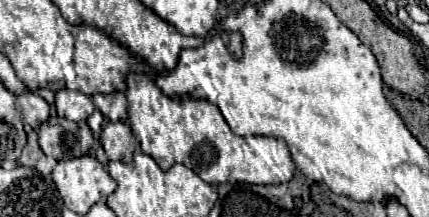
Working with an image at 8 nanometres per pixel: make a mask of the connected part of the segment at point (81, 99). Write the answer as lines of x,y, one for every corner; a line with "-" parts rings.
59,89
55,93
55,109
59,117
69,121
85,121
95,111
95,105
89,95
71,89

